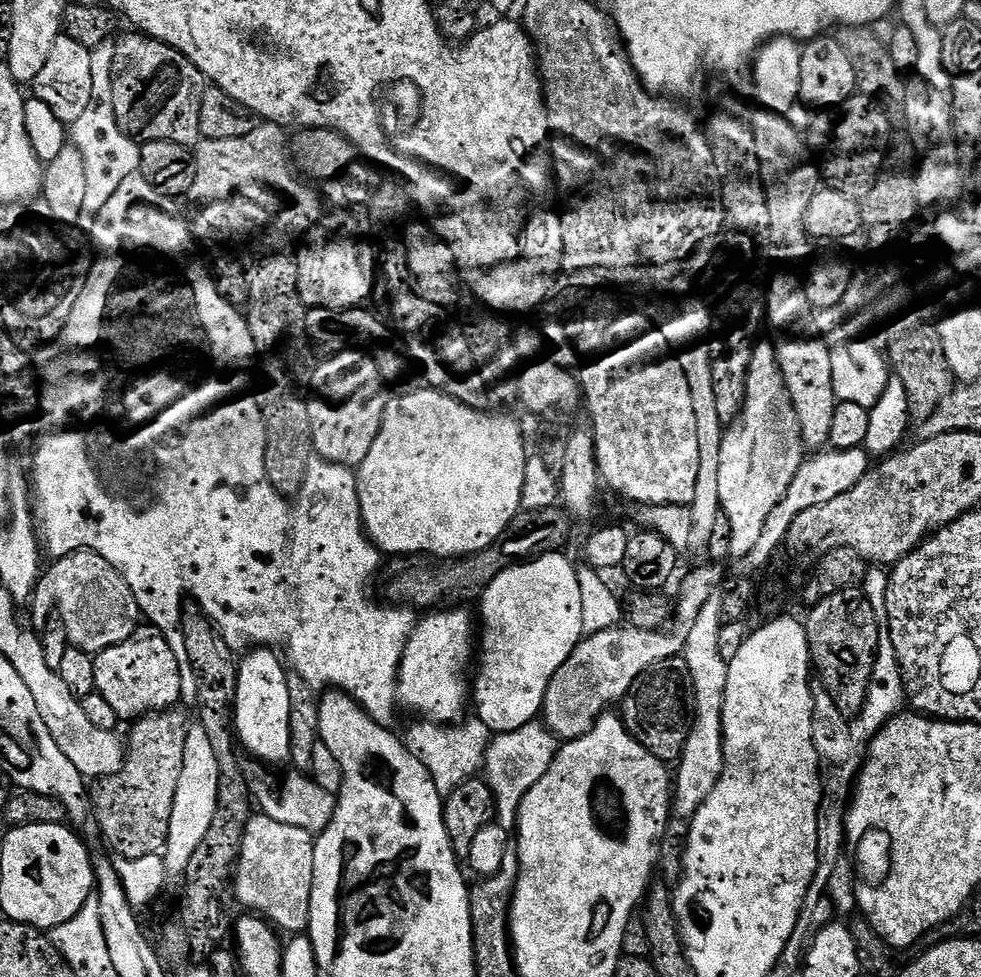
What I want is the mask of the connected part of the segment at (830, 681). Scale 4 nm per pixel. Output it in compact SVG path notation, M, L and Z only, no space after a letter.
M833 598L811 605L809 612L812 613L806 619L806 627L814 672L817 677L820 675L819 683L830 694L830 698L834 698L834 706L838 706L844 716L856 718L864 711L868 697L868 687L874 674L876 647L882 639L882 620L876 617L876 608L870 601L852 599L856 598Z

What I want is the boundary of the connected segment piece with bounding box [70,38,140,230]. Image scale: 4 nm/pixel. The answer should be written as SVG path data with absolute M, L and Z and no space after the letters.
M110 38L92 49L90 66L93 67L93 93L85 113L70 128L73 145L82 154L86 167L85 199L78 221L79 227L84 227L84 230L90 230L96 225L98 214L110 202L114 191L140 168L139 143L125 135L114 114L112 70L115 53L115 41Z

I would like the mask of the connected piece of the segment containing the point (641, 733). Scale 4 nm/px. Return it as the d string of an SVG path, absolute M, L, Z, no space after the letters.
M683 658L658 661L637 679L622 701L622 719L626 730L654 758L679 761L696 720L694 680Z

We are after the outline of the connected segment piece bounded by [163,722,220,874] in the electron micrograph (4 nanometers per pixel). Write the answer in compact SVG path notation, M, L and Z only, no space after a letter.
M196 722L186 734L186 754L182 758L182 774L178 778L178 790L174 794L174 806L170 814L168 843L163 853L168 874L182 874L190 866L190 857L202 842L206 830L210 830L218 806L218 762L210 746L210 734L203 724Z

